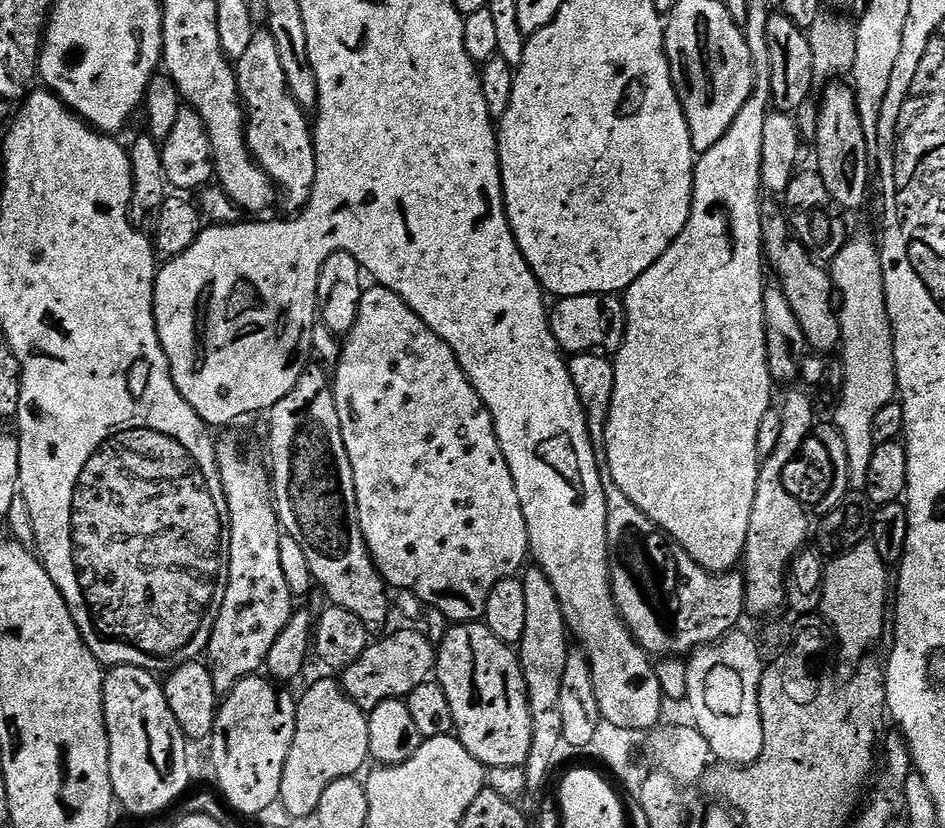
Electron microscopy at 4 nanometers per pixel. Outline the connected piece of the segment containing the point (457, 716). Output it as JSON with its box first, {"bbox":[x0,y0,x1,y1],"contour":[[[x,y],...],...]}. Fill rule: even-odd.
{"bbox":[434,622,532,769],"contour":[[[473,622],[470,624],[456,624],[444,637],[441,638],[440,644],[436,648],[436,666],[434,669],[435,683],[442,686],[442,690],[446,694],[446,699],[450,702],[450,714],[452,715],[452,726],[454,735],[457,740],[462,742],[462,746],[466,746],[466,750],[475,758],[479,764],[483,764],[485,769],[492,768],[520,768],[523,769],[528,763],[528,755],[532,746],[532,715],[530,714],[530,706],[528,705],[528,691],[526,690],[526,682],[524,675],[520,669],[520,661],[517,653],[507,648],[505,641],[501,637],[496,636],[488,628],[487,623]]]}

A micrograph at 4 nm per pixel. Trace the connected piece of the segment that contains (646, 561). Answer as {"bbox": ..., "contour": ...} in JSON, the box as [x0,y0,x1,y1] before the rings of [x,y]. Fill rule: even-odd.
{"bbox":[567,352,746,658],"contour":[[[583,352],[571,357],[567,361],[568,373],[578,390],[578,398],[584,407],[584,413],[588,416],[588,433],[594,450],[596,465],[602,478],[602,490],[606,498],[606,510],[608,511],[608,566],[612,577],[612,597],[616,599],[616,609],[620,617],[628,626],[632,637],[640,643],[645,652],[656,658],[677,657],[684,658],[697,650],[723,640],[729,632],[737,627],[736,624],[743,616],[746,616],[746,601],[743,591],[736,593],[728,600],[728,579],[724,574],[708,572],[682,546],[677,540],[671,540],[663,530],[657,526],[622,490],[618,490],[618,482],[610,474],[610,457],[606,454],[606,422],[608,411],[612,401],[614,390],[614,363],[607,355],[598,352]],[[712,580],[712,593],[692,592],[692,588],[704,588]]]}

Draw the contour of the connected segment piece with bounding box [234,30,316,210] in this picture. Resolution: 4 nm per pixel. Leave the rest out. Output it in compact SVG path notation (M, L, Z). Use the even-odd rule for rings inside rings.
M268 30L253 31L250 46L240 60L235 61L236 81L240 87L240 98L246 113L246 128L248 134L248 149L252 152L260 168L268 175L273 184L282 193L282 204L292 210L300 210L307 205L312 187L316 181L316 146L314 132L310 127L310 120L306 117L305 109L300 107L290 94L286 74L283 73L279 58L278 44Z

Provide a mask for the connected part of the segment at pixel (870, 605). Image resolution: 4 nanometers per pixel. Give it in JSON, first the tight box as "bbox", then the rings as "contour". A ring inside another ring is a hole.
{"bbox":[822,542,890,666],"contour":[[[870,542],[854,546],[854,550],[843,552],[827,565],[822,587],[822,613],[832,623],[840,639],[840,656],[849,666],[863,661],[869,655],[868,647],[884,632],[884,607],[890,604],[888,572],[889,565]]]}

